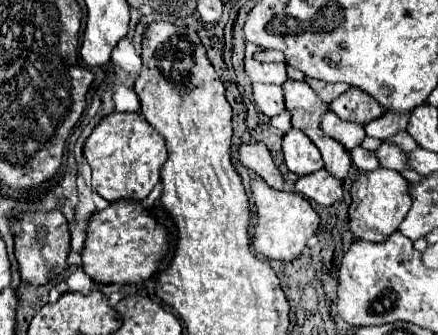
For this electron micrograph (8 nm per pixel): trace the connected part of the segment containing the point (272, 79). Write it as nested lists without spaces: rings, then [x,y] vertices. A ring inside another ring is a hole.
[[[245,59],[245,71],[253,83],[283,85],[289,79],[285,63],[259,63],[255,59]]]

